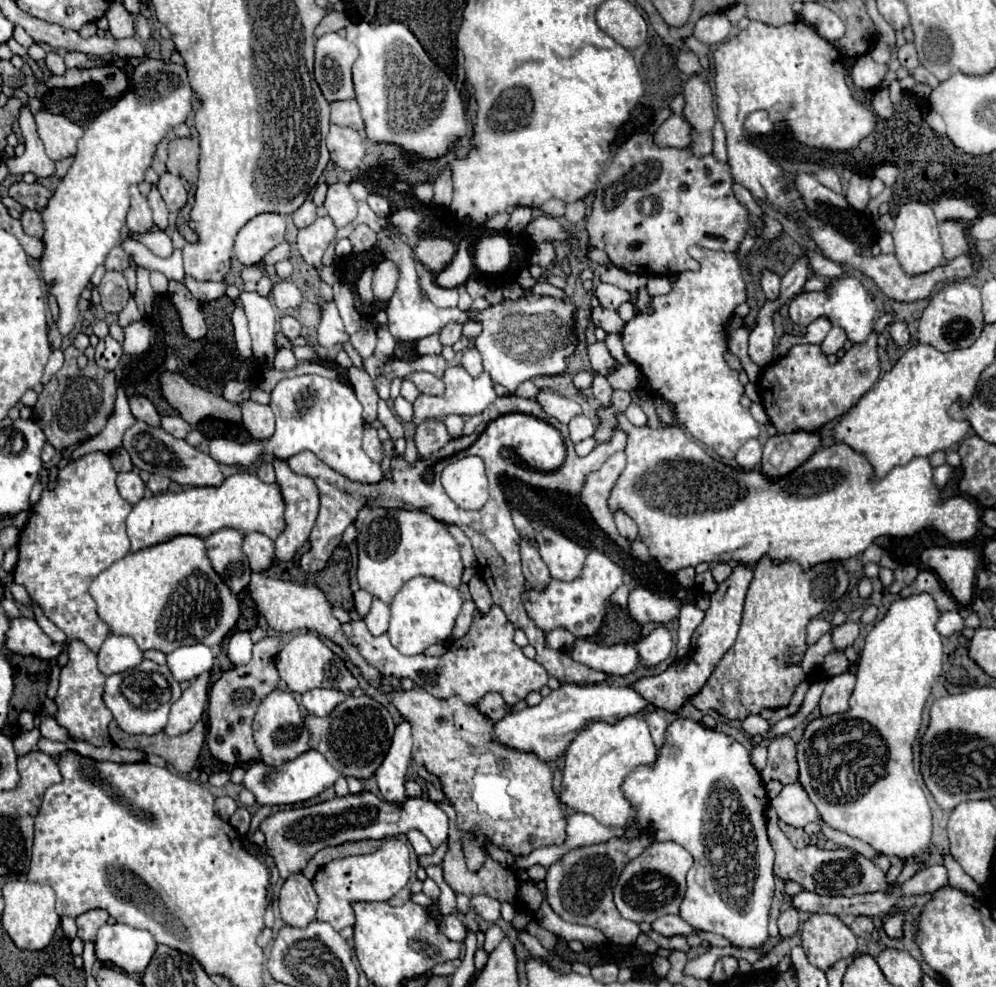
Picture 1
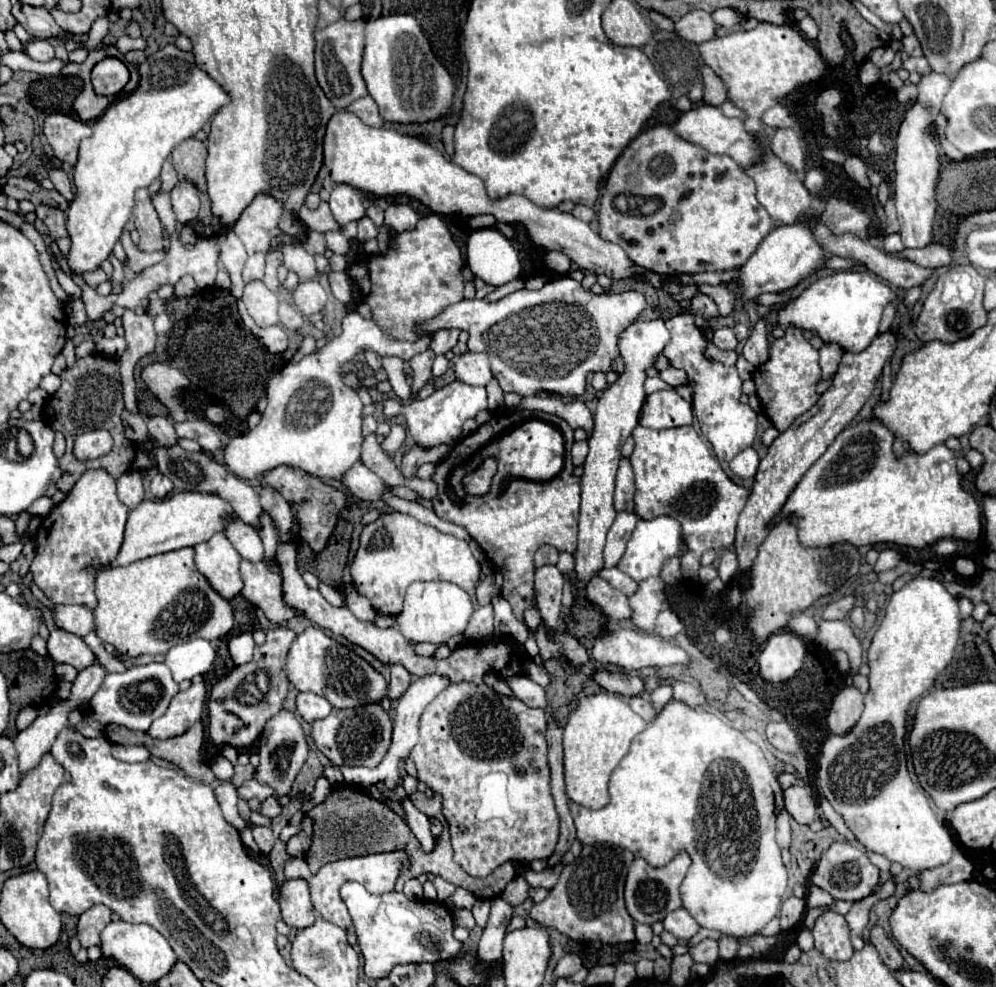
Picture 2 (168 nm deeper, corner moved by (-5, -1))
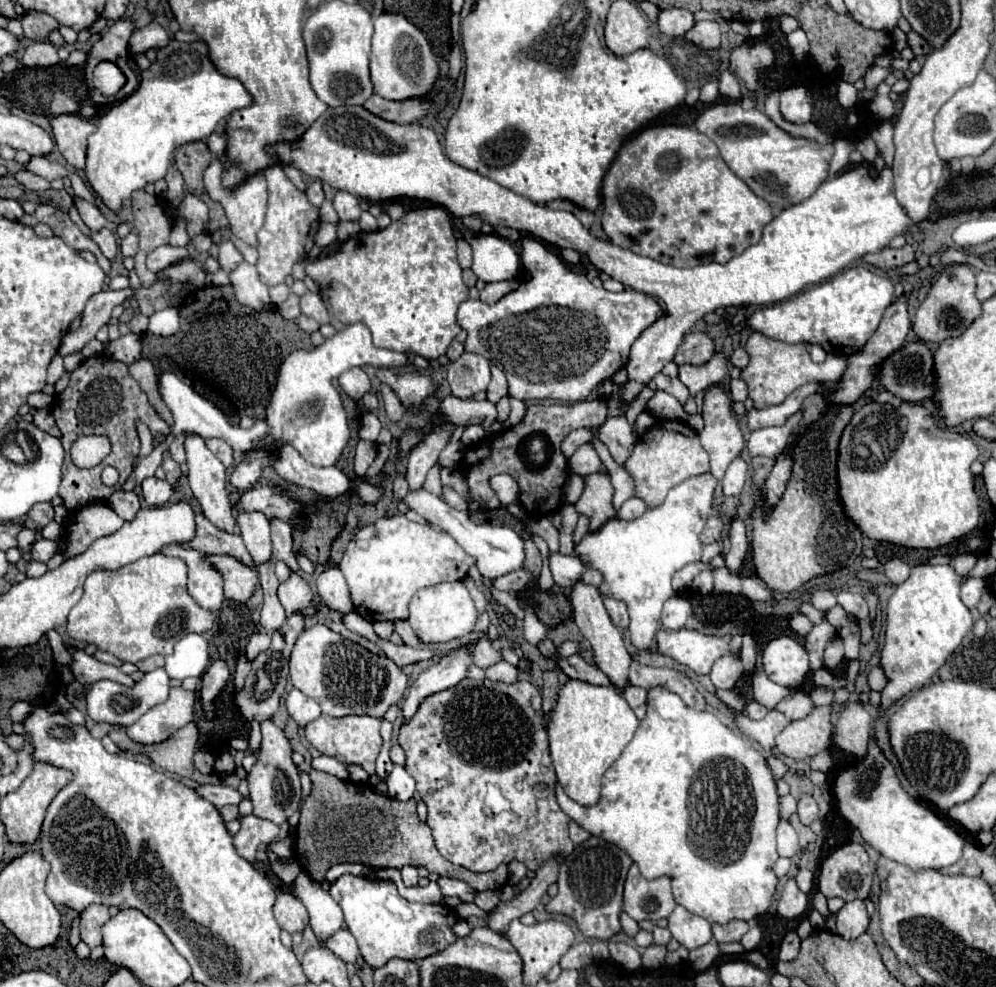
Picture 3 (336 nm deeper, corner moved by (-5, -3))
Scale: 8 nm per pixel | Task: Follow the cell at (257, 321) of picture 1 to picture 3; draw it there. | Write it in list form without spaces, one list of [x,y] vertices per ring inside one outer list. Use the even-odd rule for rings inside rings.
[[[243,262],[229,274],[229,278],[233,282],[235,296],[243,306],[261,312],[265,306],[273,304],[269,298],[269,288],[259,280],[255,266]]]

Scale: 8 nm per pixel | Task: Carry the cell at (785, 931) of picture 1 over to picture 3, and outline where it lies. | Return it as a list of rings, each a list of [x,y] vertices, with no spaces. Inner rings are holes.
[[[789,878],[785,888],[783,888],[783,894],[779,898],[779,904],[777,904],[777,912],[787,918],[787,920],[793,920],[797,916],[801,916],[803,912],[807,910],[807,896],[797,888],[795,880]]]

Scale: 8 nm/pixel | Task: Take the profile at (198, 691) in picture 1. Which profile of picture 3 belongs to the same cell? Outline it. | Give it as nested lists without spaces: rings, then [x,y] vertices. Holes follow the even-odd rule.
[[[171,688],[169,700],[151,708],[137,724],[127,728],[131,740],[141,744],[157,744],[167,740],[175,730],[193,722],[193,708],[197,702],[197,692],[185,688]]]

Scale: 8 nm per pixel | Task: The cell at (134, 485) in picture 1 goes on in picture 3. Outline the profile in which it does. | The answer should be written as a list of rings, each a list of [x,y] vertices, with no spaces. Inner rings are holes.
[[[117,490],[113,492],[111,496],[111,504],[113,504],[113,510],[123,518],[123,520],[133,520],[133,516],[137,514],[139,510],[139,496],[131,490]]]

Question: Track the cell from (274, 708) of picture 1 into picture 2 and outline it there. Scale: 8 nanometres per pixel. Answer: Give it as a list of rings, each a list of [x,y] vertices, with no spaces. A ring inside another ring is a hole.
[[[281,710],[279,714],[275,714],[263,728],[261,736],[259,736],[259,766],[255,768],[255,774],[253,778],[257,778],[257,782],[261,784],[267,784],[267,786],[273,786],[275,794],[273,798],[265,798],[265,802],[261,802],[261,814],[267,816],[267,818],[277,818],[283,810],[283,806],[279,804],[279,798],[281,796],[287,796],[291,792],[291,786],[295,782],[295,776],[297,772],[301,770],[301,766],[305,764],[307,760],[307,740],[305,740],[305,734],[303,734],[303,728],[297,720],[297,716],[289,710]]]

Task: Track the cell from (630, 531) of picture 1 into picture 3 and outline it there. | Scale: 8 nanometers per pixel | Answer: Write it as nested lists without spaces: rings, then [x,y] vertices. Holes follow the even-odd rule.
[[[625,416],[607,418],[605,424],[601,424],[601,428],[599,428],[599,440],[607,444],[613,460],[619,466],[625,466],[627,458],[631,456],[631,452],[635,448],[635,442],[637,442]]]

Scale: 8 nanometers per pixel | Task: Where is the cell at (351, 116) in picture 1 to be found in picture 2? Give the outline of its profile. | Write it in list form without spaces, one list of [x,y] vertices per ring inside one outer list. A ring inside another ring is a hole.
[[[371,96],[359,98],[359,100],[353,102],[347,110],[353,112],[353,114],[357,114],[357,116],[359,116],[365,124],[369,124],[369,126],[383,126],[383,124],[385,124],[385,120],[381,118],[381,114],[379,114],[379,110],[377,110],[377,104],[373,102]]]

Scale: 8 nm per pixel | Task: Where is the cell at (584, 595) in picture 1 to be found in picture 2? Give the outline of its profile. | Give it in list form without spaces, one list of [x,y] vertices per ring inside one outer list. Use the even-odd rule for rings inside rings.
[[[617,512],[617,518],[613,522],[613,526],[609,528],[609,534],[607,534],[607,544],[605,544],[605,568],[613,568],[617,566],[619,558],[623,556],[623,550],[625,550],[625,544],[635,528],[635,524],[639,522],[639,516],[635,512]]]

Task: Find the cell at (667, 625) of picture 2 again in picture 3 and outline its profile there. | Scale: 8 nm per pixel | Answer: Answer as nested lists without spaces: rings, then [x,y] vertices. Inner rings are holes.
[[[673,596],[665,602],[663,614],[661,614],[661,626],[665,630],[681,630],[681,628],[685,628],[685,622],[689,616],[691,616],[689,600],[685,600],[681,596]]]

